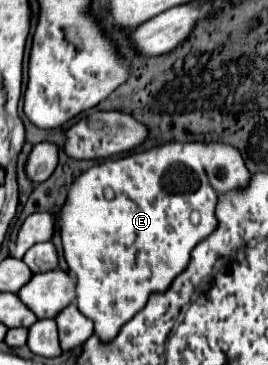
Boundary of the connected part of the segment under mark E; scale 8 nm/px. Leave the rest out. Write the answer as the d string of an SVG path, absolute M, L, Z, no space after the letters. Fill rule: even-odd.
M194 141L194 143L164 143L164 145L156 145L152 149L146 149L142 153L132 153L128 157L120 157L120 159L110 159L104 163L98 163L94 167L90 167L88 171L84 171L80 177L76 177L68 189L68 197L62 205L60 211L60 237L62 237L62 249L64 249L64 259L68 263L68 269L76 275L76 305L80 309L82 315L86 315L88 319L92 319L94 323L94 333L100 337L100 341L112 341L120 329L146 305L148 297L152 293L164 293L172 281L188 267L190 263L190 253L192 249L204 241L210 233L216 231L218 219L216 219L216 205L218 205L218 197L226 191L236 191L236 189L244 189L250 181L252 173L248 171L240 151L232 145L226 143L204 143L204 141Z

